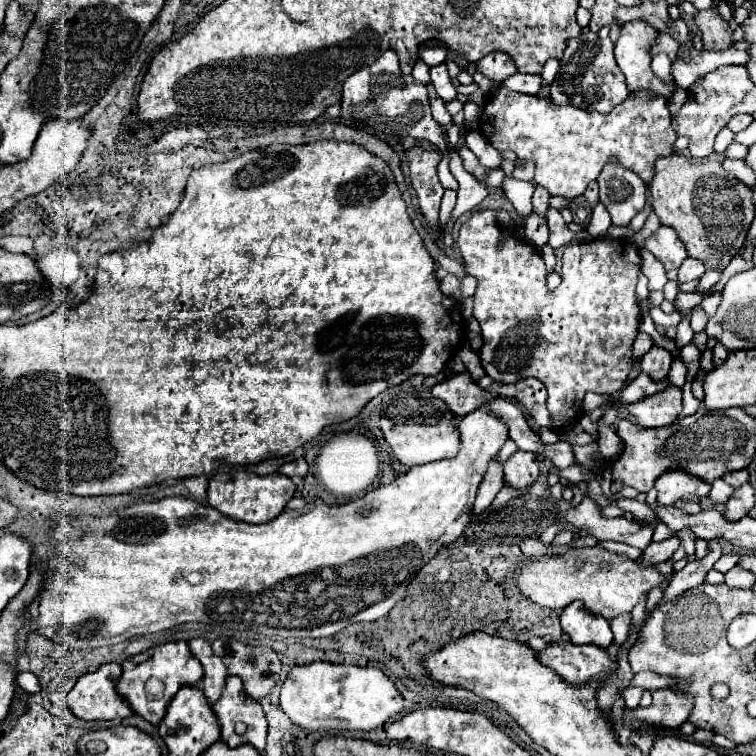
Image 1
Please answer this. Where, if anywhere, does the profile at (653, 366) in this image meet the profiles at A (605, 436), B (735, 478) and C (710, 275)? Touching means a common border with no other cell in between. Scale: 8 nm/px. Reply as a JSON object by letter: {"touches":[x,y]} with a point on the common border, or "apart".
{"A":"apart","B":"apart","C":"apart"}

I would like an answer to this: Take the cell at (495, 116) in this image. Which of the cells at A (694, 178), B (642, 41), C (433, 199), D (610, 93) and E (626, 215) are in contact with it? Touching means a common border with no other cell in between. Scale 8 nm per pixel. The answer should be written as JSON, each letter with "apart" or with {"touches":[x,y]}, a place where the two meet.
{"A":{"touches":[655,168]},"B":{"touches":[657,98]},"C":"apart","D":{"touches":[587,109]},"E":{"touches":[624,166]}}

